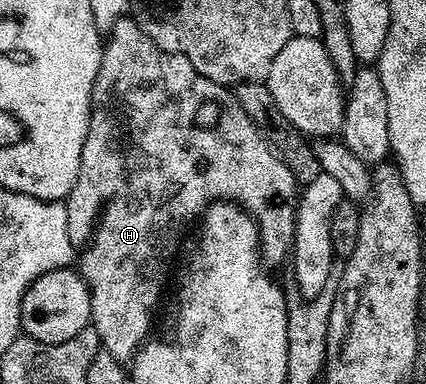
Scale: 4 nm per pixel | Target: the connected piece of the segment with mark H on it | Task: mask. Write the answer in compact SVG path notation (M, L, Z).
M126 16L122 20L118 20L118 24L114 24L112 30L107 31L106 41L103 43L100 51L100 67L98 68L98 76L92 80L92 111L90 112L90 120L88 121L88 131L86 132L86 140L82 144L82 160L78 168L78 180L74 180L74 188L68 193L66 205L68 208L68 215L66 216L66 224L70 228L70 240L72 246L76 250L76 257L78 259L78 273L83 278L84 283L88 285L88 291L92 297L92 317L90 319L91 329L98 332L100 337L100 345L103 350L110 352L110 356L114 356L114 360L121 364L131 363L132 357L135 356L136 351L144 345L146 339L149 337L148 329L152 326L152 313L156 310L156 305L160 302L160 293L164 290L164 285L168 282L168 273L172 270L172 261L176 258L176 249L180 246L180 241L184 238L184 233L188 230L188 225L195 223L197 219L203 215L204 211L208 209L208 205L217 200L226 202L237 202L247 210L248 214L254 221L256 221L256 228L260 231L260 257L269 267L276 266L280 261L287 259L292 253L292 237L294 236L294 228L296 227L296 204L298 201L298 183L296 177L290 172L290 168L286 168L286 164L276 155L276 151L269 146L268 141L260 135L260 131L256 129L256 125L250 120L250 116L246 116L246 112L242 112L242 108L236 103L235 93L231 89L220 86L214 80L210 80L206 76L202 76L194 68L194 64L190 64L190 60L186 60L186 56L181 54L171 54L162 48L158 48L158 44L154 44L154 40L150 40L150 36L146 36L146 32L142 32L142 28L136 23L135 18Z

